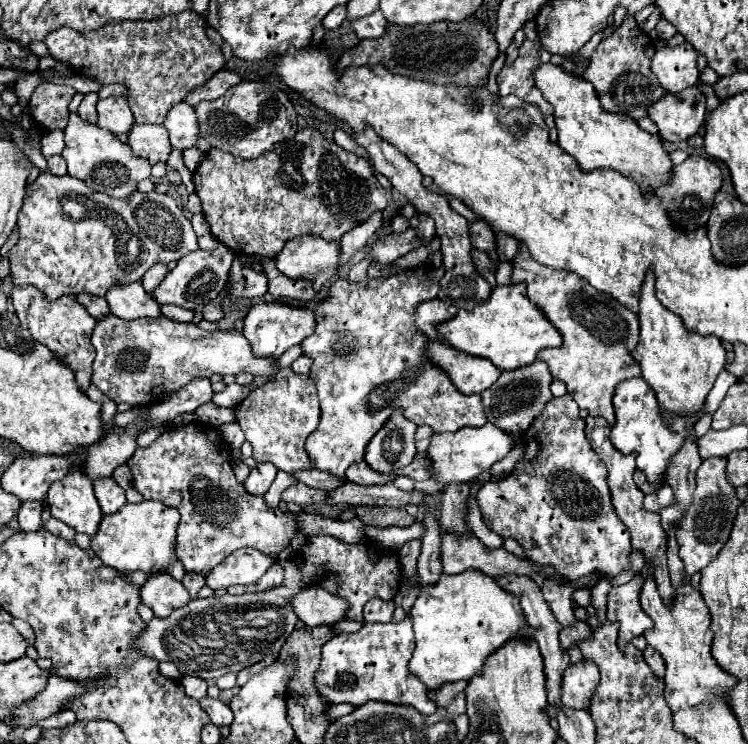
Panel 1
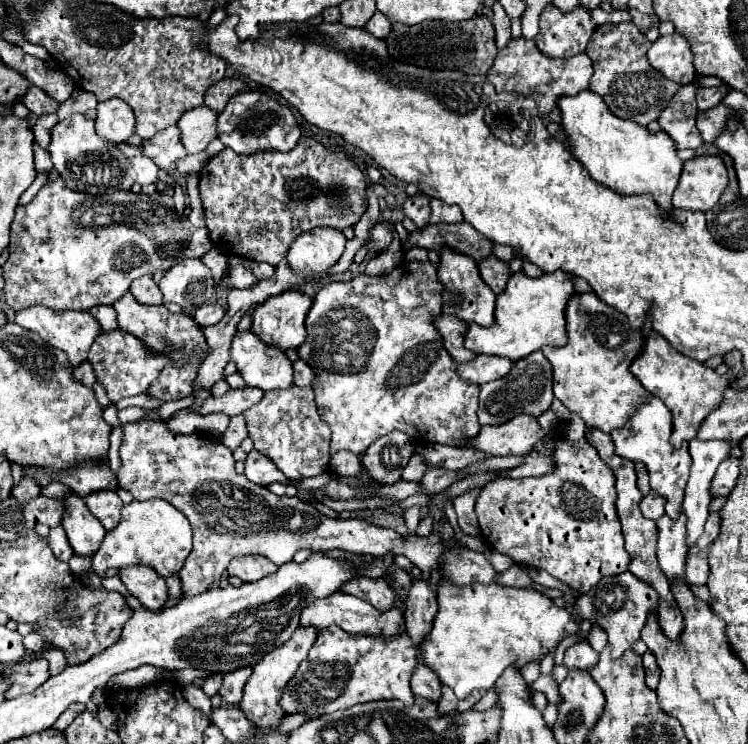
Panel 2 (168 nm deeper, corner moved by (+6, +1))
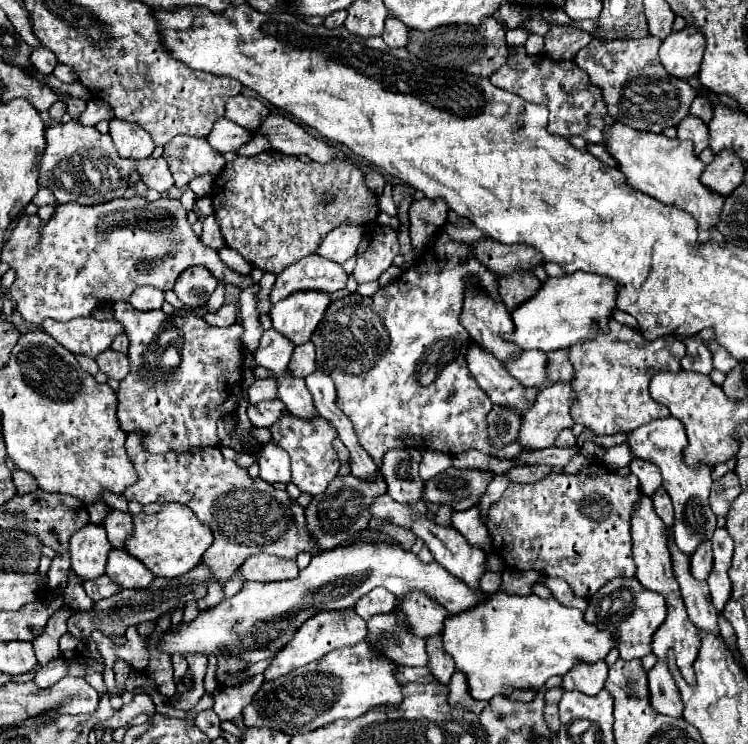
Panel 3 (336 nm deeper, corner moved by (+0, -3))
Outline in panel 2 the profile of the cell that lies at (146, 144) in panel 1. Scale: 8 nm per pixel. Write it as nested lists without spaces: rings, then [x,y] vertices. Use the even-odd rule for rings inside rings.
[[[170,126],[158,132],[152,140],[146,140],[142,146],[142,152],[148,158],[154,158],[154,162],[170,176],[176,174],[176,162],[186,158],[186,148],[180,142],[178,126]]]

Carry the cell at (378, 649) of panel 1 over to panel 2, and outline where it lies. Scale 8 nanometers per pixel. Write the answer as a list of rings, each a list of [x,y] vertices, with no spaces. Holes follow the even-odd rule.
[[[330,626],[320,630],[306,662],[300,664],[298,672],[286,684],[278,704],[286,714],[302,712],[308,716],[334,714],[374,700],[396,698],[404,704],[412,704],[410,674],[416,664],[416,650],[410,644],[408,634],[404,634],[404,638],[394,638],[394,642],[374,642],[374,638],[356,638],[356,634],[346,634],[340,628]]]

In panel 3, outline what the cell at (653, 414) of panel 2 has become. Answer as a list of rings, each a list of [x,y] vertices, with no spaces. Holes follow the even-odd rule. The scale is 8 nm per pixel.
[[[672,416],[662,418],[662,420],[652,420],[652,422],[636,428],[632,432],[628,432],[626,444],[630,446],[632,456],[654,462],[662,470],[662,486],[674,504],[672,530],[674,530],[676,546],[684,554],[692,554],[700,542],[712,538],[712,534],[716,530],[716,516],[712,518],[712,510],[708,504],[708,494],[710,494],[710,484],[712,484],[710,468],[708,466],[690,468],[684,462],[684,448],[686,448],[684,424],[680,424]]]

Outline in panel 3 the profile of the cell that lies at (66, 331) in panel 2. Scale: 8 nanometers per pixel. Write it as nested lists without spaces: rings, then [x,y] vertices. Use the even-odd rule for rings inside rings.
[[[92,316],[74,318],[70,322],[44,320],[40,330],[50,334],[58,344],[68,348],[72,354],[96,358],[100,352],[110,348],[116,334],[124,328],[116,320],[96,320]]]

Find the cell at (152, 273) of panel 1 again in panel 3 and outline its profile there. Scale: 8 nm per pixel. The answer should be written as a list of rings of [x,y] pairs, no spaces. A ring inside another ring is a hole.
[[[140,286],[140,290],[136,290],[136,294],[132,294],[130,304],[136,310],[158,310],[164,304],[164,294],[162,290],[152,290],[152,286]]]

